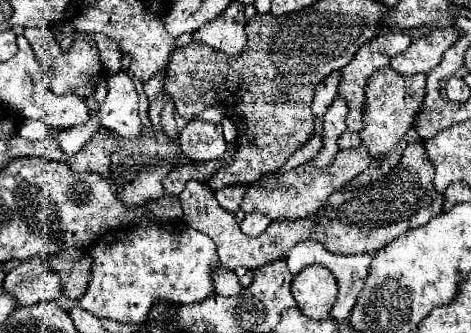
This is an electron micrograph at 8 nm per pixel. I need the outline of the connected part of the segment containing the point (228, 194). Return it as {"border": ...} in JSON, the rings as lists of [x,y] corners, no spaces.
{"border":[[[232,185],[232,187],[226,187],[226,189],[220,189],[216,191],[216,199],[220,203],[222,209],[230,211],[230,213],[236,213],[242,205],[242,199],[244,199],[244,193],[246,193],[246,187],[248,185]]]}

